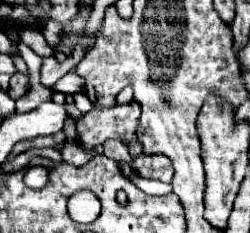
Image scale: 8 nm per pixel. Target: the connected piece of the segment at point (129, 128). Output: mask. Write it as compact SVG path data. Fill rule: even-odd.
M130 102L124 106L102 108L94 106L82 118L76 120L78 126L78 144L84 150L90 150L98 144L104 144L108 138L122 140L132 158L142 154L142 142L138 140L138 120L140 120L140 106L138 102Z

